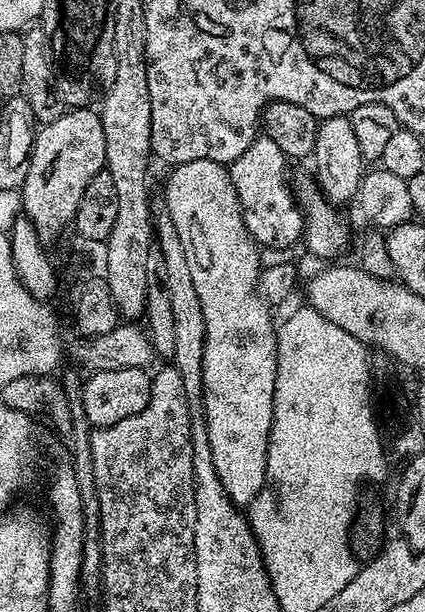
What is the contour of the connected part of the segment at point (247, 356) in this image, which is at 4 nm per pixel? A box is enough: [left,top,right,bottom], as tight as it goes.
[164,160,278,508]

